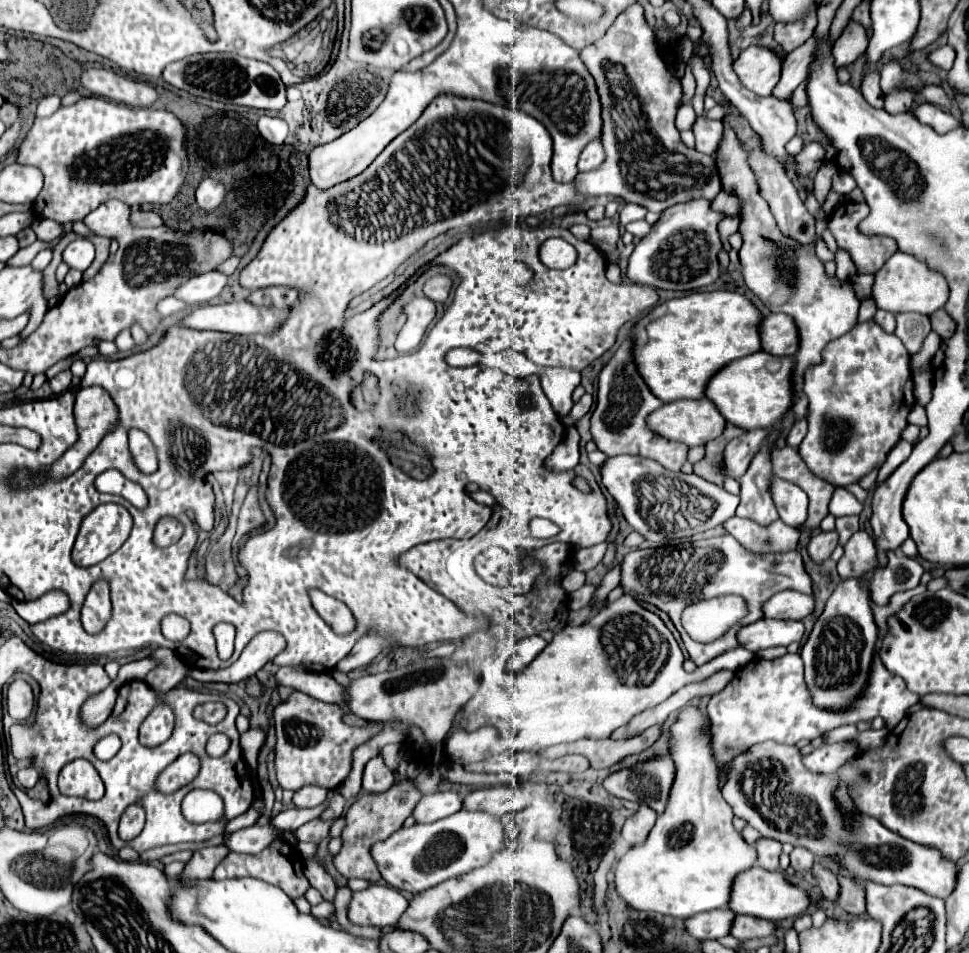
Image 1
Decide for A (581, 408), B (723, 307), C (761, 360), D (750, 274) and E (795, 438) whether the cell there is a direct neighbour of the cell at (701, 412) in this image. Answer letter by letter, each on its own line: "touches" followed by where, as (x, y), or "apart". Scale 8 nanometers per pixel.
A: apart
B: touches (683, 399)
C: touches (716, 408)
D: apart
E: apart

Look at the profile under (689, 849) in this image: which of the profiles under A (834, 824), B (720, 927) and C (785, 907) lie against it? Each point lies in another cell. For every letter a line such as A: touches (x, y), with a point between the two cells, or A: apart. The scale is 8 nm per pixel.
A: touches (727, 802)
B: touches (705, 911)
C: touches (732, 882)

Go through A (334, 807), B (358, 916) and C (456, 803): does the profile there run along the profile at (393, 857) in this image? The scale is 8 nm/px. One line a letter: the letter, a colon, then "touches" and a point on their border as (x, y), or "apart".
A: apart
B: touches (390, 885)
C: touches (440, 818)

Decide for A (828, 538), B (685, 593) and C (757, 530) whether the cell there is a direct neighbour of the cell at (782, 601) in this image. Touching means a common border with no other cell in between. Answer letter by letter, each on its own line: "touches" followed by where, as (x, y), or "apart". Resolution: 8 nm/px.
A: apart
B: touches (795, 590)
C: apart

